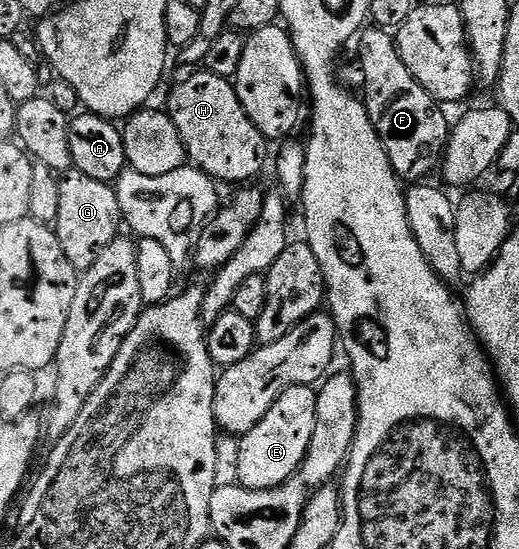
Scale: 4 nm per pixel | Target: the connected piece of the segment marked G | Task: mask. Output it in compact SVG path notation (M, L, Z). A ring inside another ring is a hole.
M75 169L63 172L60 188L62 194L54 230L62 245L62 253L66 253L66 261L70 261L70 265L82 273L90 269L90 265L98 261L102 249L106 249L106 245L121 234L122 216L116 189L111 183L94 181L94 177L86 177L86 173Z

